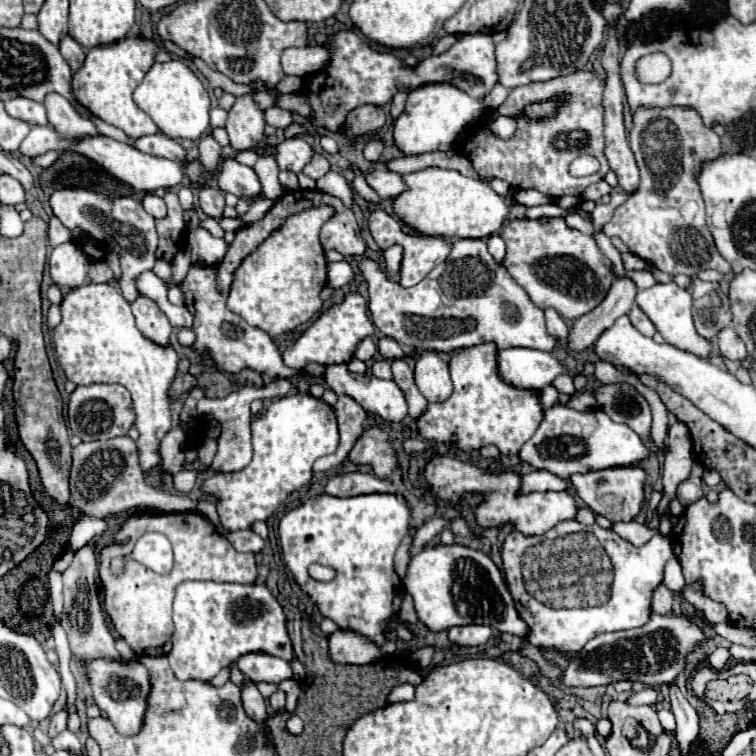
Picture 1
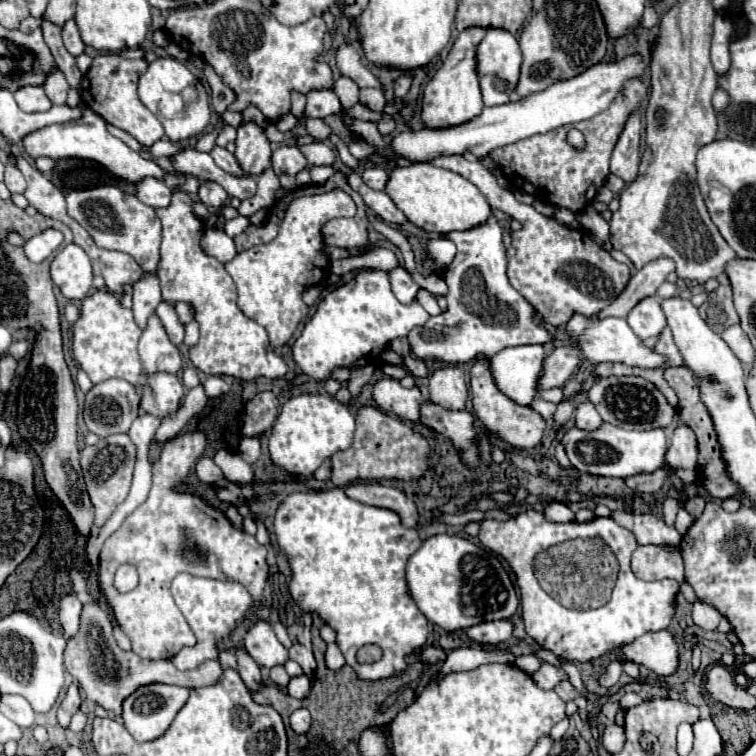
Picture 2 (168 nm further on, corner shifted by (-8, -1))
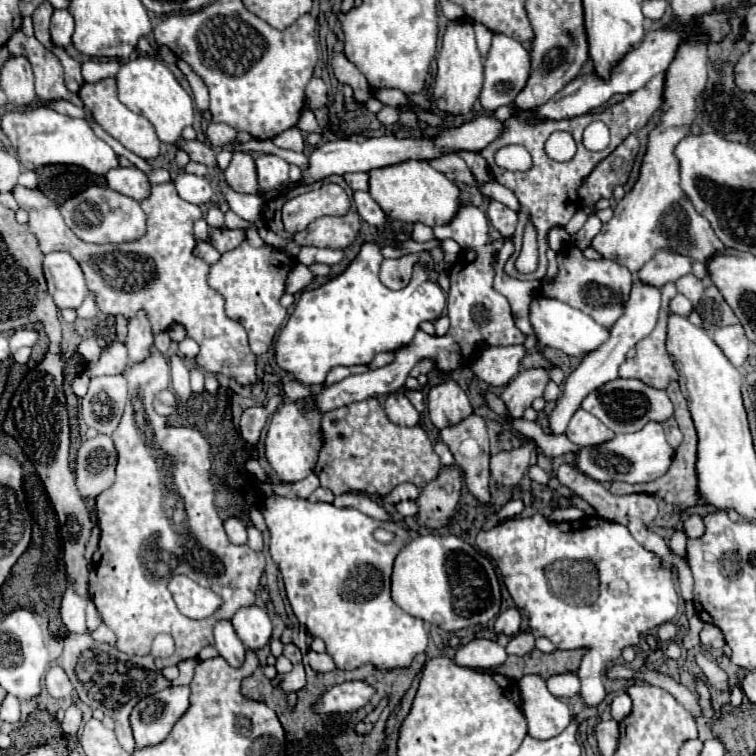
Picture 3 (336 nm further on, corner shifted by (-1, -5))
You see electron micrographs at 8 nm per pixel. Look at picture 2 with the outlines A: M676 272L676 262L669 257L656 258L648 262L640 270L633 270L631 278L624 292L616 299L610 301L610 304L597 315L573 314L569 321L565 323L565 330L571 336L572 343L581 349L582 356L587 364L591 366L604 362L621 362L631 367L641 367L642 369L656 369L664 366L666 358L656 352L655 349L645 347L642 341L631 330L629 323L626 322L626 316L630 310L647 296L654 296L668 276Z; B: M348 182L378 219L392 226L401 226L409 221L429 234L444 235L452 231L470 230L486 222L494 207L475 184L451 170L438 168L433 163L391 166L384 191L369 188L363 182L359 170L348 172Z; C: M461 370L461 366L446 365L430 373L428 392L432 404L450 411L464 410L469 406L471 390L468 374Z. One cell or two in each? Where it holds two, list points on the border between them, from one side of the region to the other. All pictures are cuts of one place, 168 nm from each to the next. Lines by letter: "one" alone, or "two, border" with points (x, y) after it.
A: two, border (595, 316), (601, 318), (614, 315), (625, 319)
B: two, border (384, 190), (394, 205), (406, 217), (407, 221)
C: one

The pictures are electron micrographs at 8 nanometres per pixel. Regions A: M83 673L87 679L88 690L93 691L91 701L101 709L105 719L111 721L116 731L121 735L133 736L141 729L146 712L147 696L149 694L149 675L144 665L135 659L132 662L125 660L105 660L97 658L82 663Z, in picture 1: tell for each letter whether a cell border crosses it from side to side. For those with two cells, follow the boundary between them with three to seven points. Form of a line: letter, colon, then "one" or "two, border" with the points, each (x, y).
A: one

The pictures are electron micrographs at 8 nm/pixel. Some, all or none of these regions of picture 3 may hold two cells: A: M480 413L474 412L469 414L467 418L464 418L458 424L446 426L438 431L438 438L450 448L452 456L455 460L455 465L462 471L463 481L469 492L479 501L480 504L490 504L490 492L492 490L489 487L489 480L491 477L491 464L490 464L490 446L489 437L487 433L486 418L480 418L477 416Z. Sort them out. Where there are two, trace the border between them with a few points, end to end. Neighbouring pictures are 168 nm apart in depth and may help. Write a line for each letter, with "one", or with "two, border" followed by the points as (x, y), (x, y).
A: one

